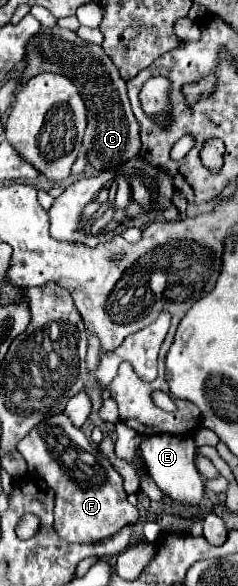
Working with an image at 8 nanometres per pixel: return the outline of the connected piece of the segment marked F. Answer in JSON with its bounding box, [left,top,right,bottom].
[17,413,139,543]

